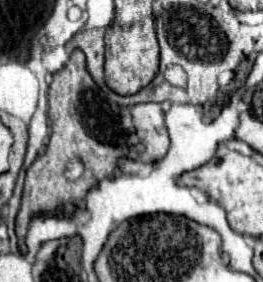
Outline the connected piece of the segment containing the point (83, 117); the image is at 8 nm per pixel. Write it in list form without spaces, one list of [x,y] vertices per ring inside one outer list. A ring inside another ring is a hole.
[[[74,50],[70,54],[68,64],[62,70],[54,72],[48,90],[48,120],[52,126],[50,142],[46,146],[44,156],[38,156],[26,170],[22,208],[16,218],[16,234],[20,240],[22,254],[26,252],[26,246],[22,244],[26,224],[30,224],[36,214],[56,212],[68,202],[80,206],[86,192],[98,180],[112,176],[118,170],[118,158],[128,158],[132,152],[132,144],[128,142],[128,134],[120,124],[120,116],[110,108],[104,92],[96,86],[96,82],[86,70],[86,58],[82,50]],[[72,158],[80,158],[84,162],[84,174],[74,182],[66,180],[64,176],[66,164]]]

